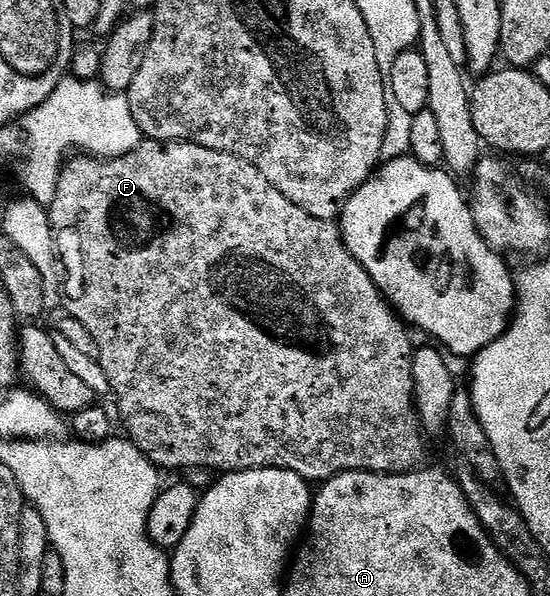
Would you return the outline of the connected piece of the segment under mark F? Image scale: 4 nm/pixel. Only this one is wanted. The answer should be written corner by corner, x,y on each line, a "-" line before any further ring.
144,139
142,144
131,149
129,154
118,156
115,160
100,160
86,154
75,154
64,163
63,172
59,175
57,182
57,194
53,198
49,209
52,234
55,236
55,251
58,253
61,265
61,304
66,315
77,318
89,334
93,334
93,342
97,342
99,351
98,362
101,370
105,370
105,378
109,378
111,387
110,395
115,396
115,404
119,407
119,416
123,419
123,428
126,439
138,446
141,454
149,458
156,468
187,468
186,470
210,470
215,474
226,474
229,472
243,472
247,468
284,468
301,474
309,482
322,482
331,480
343,472
378,472
385,476
400,476
402,472
416,471
424,463
427,456
427,444
422,424
419,423
419,411
415,408
415,387
413,386
413,366
411,357
413,355
413,343
408,325
397,315
394,308
379,293
379,288
369,278
365,266
353,258
353,254
345,246
343,233
340,225
333,220
322,220
313,218
313,214
305,214
301,206
293,206
257,166
245,162
228,152
221,150
209,150
205,146
196,144
185,144
182,140
149,140

